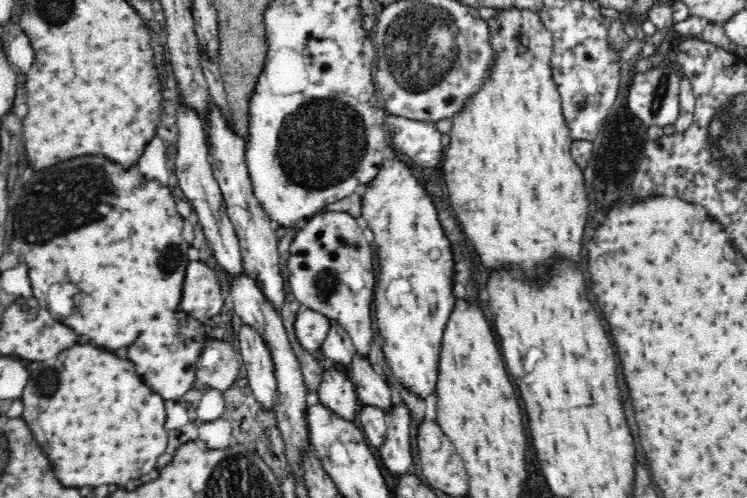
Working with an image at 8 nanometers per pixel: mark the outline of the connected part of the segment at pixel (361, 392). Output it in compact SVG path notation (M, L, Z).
M356 354L347 371L363 405L376 406L385 413L390 412L390 408L394 406L390 387L387 381L376 374L368 359Z

